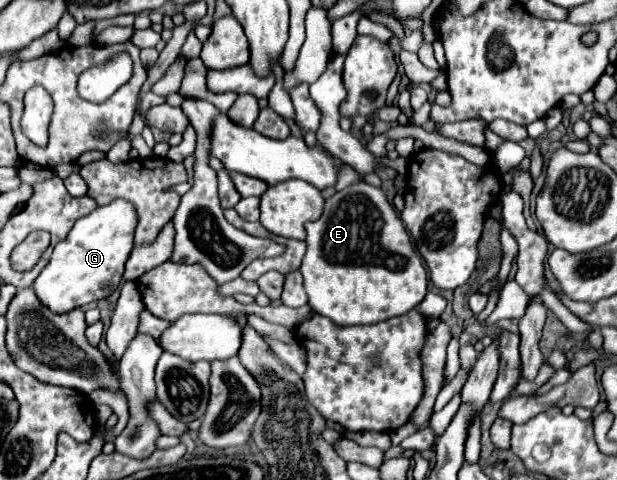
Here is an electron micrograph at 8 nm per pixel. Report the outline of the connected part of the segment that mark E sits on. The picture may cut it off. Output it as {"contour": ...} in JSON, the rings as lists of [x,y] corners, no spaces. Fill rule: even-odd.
{"contour":[[[363,180],[349,188],[335,192],[325,200],[323,214],[315,222],[305,224],[307,252],[301,264],[303,286],[309,296],[313,312],[327,316],[337,326],[379,324],[387,318],[401,316],[421,304],[427,294],[427,270],[419,252],[411,244],[411,236],[397,216],[393,204],[387,200],[381,188],[375,188]]]}

